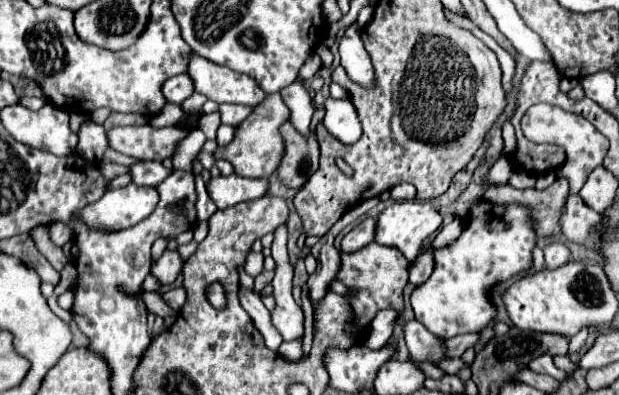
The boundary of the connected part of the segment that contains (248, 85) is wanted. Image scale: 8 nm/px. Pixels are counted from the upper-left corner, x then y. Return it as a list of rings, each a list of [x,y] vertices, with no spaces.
[[[196,53],[190,55],[188,75],[194,81],[194,89],[216,103],[242,103],[256,105],[266,97],[248,75],[220,67],[208,59],[200,59]]]

